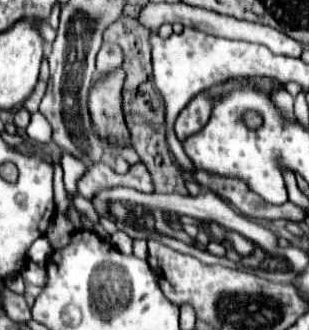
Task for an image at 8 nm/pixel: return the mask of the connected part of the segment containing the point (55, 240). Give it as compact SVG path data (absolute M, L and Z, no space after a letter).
M56 213L54 219L50 221L48 225L48 231L46 231L46 237L50 239L52 247L58 249L58 247L64 247L68 245L75 228L66 215L62 213Z

